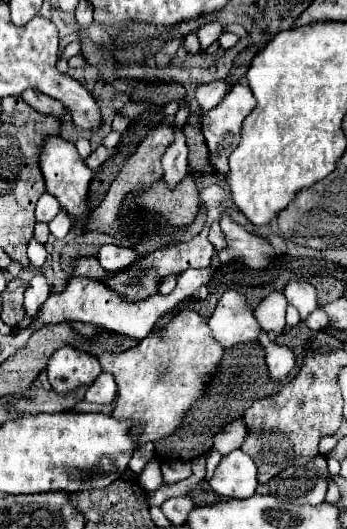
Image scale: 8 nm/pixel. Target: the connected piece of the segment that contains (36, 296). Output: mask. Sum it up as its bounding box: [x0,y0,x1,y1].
[25,271,49,319]

